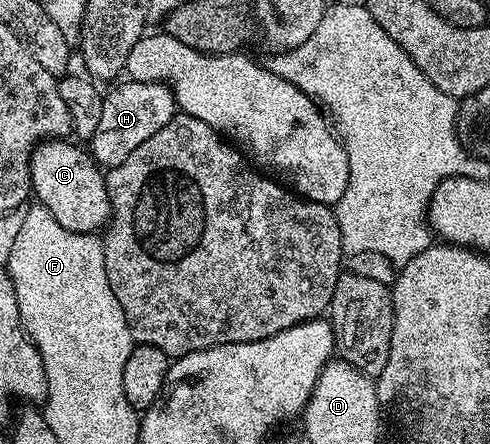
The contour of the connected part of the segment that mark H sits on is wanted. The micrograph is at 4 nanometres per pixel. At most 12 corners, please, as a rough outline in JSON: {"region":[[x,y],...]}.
{"region":[[126,79],[103,96],[88,142],[102,167],[152,139],[176,112],[163,82]]}

